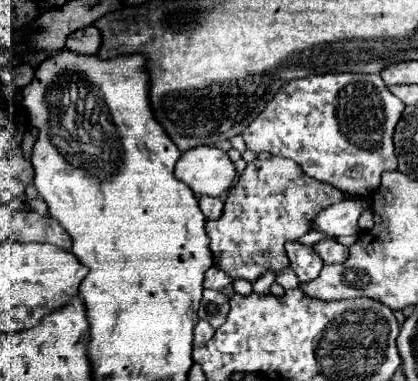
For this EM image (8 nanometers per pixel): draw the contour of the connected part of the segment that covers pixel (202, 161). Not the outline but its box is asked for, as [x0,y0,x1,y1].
[175,146,235,196]

